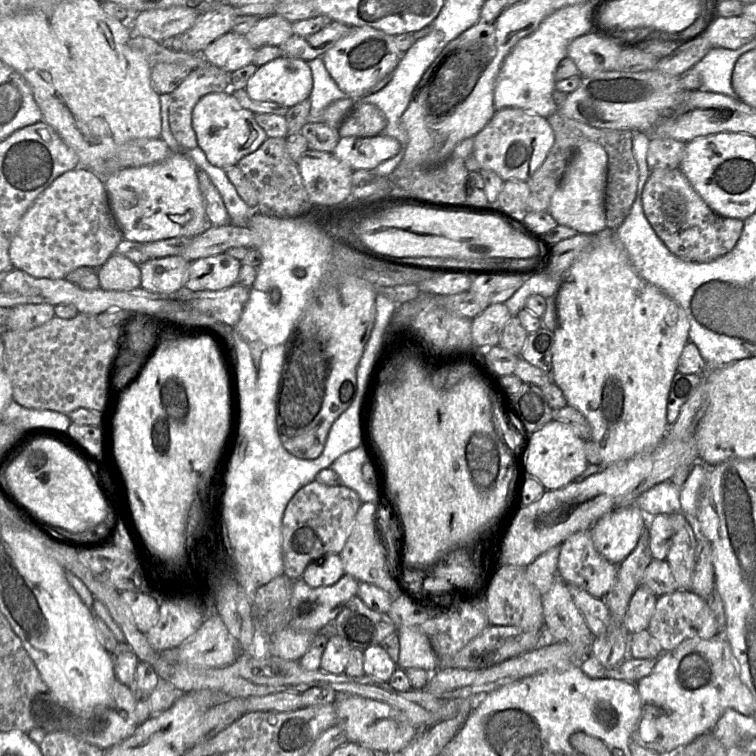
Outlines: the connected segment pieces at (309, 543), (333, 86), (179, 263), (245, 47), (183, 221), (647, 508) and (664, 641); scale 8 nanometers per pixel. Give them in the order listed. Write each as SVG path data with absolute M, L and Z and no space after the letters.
M313 480L300 488L288 502L282 518L284 574L296 580L311 562L322 559L325 554L339 554L361 504L358 494L342 484L328 486Z
M316 57L308 61L313 78L313 88L310 94L310 113L308 122L323 122L323 112L333 101L349 98L343 92L327 71L323 58Z
M182 256L150 258L139 265L140 287L155 293L172 293L188 281L190 262Z
M230 31L210 43L200 55L206 62L231 73L252 64L255 50L244 35Z
M172 152L161 162L121 169L104 178L110 209L123 239L147 243L167 238L194 238L213 226L206 215L197 167L185 152Z
M669 481L651 487L635 501L647 517L681 512L680 490Z
M675 591L657 598L647 631L659 642L663 652L667 652L686 639L710 639L720 629L706 599L691 591Z

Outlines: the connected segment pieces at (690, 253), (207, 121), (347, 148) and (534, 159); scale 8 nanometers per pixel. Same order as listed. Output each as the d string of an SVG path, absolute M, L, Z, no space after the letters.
M680 168L651 171L642 203L645 216L658 237L671 253L685 261L707 263L729 253L744 226L744 220L727 218L710 209Z
M231 91L209 93L203 96L192 111L192 127L208 161L219 168L237 165L246 155L256 151L267 139L266 132L258 125L254 113L244 109Z
M387 135L341 137L333 154L353 170L372 170L400 150L399 141Z
M507 107L495 112L487 125L474 137L472 154L481 169L491 170L503 181L527 181L546 159L555 140L546 118L521 108Z

